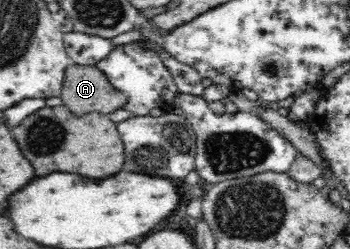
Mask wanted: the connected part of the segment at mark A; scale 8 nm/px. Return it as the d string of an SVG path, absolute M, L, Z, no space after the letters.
M70 65L65 72L61 98L74 114L116 112L129 101L110 84L107 76L95 65Z

